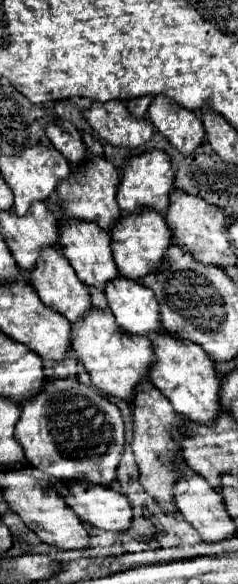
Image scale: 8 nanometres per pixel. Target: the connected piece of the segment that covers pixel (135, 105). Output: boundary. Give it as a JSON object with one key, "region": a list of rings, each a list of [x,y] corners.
{"region":[[[146,95],[144,99],[128,99],[126,105],[128,105],[128,111],[134,115],[134,117],[144,117],[146,111],[148,111],[148,105],[152,103],[152,95]]]}

